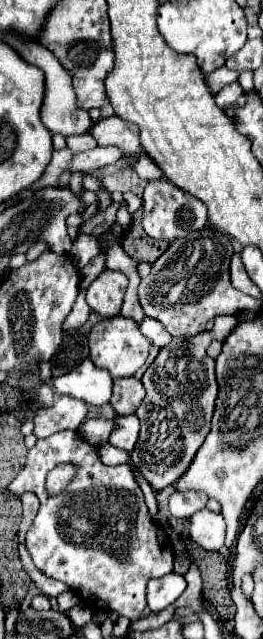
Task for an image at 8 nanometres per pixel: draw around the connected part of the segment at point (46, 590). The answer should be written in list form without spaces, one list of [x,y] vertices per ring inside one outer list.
[[[19,544],[19,554],[21,554],[21,562],[23,562],[25,572],[31,576],[31,580],[35,582],[35,586],[37,586],[45,596],[59,596],[61,592],[69,590],[65,584],[61,584],[61,582],[57,582],[57,580],[53,580],[53,578],[43,576],[43,574],[35,568],[35,564],[33,564],[33,560],[31,560],[25,544]]]

